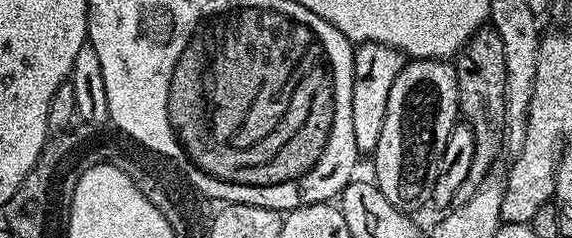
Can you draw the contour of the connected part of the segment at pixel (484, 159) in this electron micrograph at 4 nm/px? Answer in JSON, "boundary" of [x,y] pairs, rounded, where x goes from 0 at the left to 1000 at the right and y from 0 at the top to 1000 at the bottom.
{"boundary":[[[857,113],[829,134],[820,176],[794,239],[799,361],[802,366],[802,483],[808,517],[827,546],[827,697],[820,697],[820,748],[806,765],[795,857],[811,857],[837,807],[844,756],[860,718],[865,668],[883,622],[883,210],[876,160]]]}

